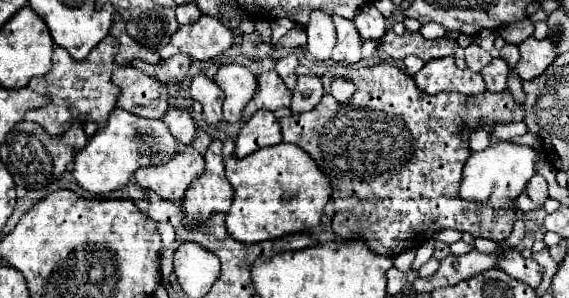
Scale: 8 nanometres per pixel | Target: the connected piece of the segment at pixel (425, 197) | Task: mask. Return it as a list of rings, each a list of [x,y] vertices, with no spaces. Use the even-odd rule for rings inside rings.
[[[380,63],[366,69],[334,65],[322,77],[322,83],[326,93],[318,107],[310,113],[282,117],[280,127],[284,141],[302,147],[330,177],[334,203],[332,231],[340,239],[360,239],[370,251],[386,257],[396,257],[406,249],[418,249],[440,229],[456,229],[460,233],[492,239],[496,243],[510,237],[516,221],[514,213],[494,213],[494,209],[470,205],[458,195],[462,165],[466,163],[466,157],[470,157],[468,137],[480,125],[480,121],[486,119],[490,123],[504,123],[524,119],[524,107],[514,103],[508,89],[502,93],[484,91],[476,97],[466,97],[460,93],[428,95],[414,85],[414,79],[410,75],[390,63]],[[334,77],[344,77],[346,81],[352,81],[356,85],[356,93],[348,101],[340,103],[332,97],[330,83]]]

